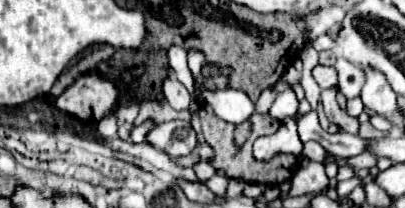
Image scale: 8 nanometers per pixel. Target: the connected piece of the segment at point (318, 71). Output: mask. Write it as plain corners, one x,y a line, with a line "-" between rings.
317,64
313,68
313,78
317,80
317,84
321,88
331,88
331,86
337,86
337,72
333,70
333,66
323,66
323,64

